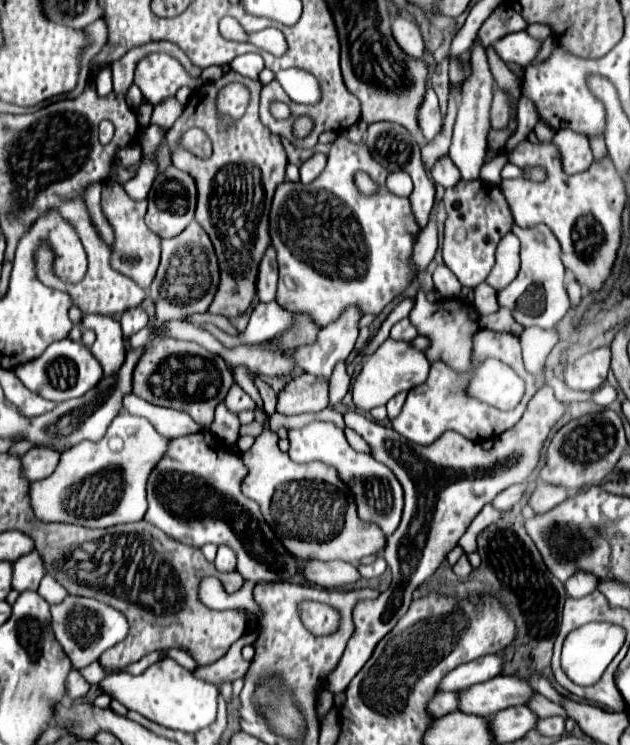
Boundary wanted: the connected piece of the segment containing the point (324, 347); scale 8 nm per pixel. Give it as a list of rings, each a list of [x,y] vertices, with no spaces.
[[[346,308],[340,320],[334,320],[320,330],[316,344],[302,346],[294,352],[298,366],[304,372],[330,378],[336,362],[346,360],[354,348],[358,338],[358,320],[360,312],[356,312],[356,308]]]

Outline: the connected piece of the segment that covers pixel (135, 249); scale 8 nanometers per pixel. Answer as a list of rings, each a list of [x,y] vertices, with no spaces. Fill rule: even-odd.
[[[106,180],[102,184],[102,212],[108,224],[112,224],[114,230],[114,244],[112,244],[112,268],[116,272],[130,276],[140,284],[140,288],[148,290],[154,276],[156,268],[160,264],[160,236],[154,234],[146,224],[144,224],[144,214],[146,214],[146,200],[136,202],[128,198],[124,192],[122,184]]]

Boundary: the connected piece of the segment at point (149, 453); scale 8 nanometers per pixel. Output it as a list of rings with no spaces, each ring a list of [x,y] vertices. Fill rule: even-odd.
[[[120,412],[116,420],[108,426],[106,436],[100,442],[80,442],[60,456],[60,464],[52,476],[30,484],[30,504],[38,520],[78,524],[86,528],[108,528],[126,522],[142,520],[146,512],[146,480],[158,460],[166,454],[168,440],[160,436],[154,426],[140,416]]]

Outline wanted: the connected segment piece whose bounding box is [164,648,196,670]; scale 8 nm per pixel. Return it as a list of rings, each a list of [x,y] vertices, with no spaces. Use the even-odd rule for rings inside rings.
[[[170,648],[170,650],[164,650],[164,656],[166,658],[172,658],[172,660],[176,660],[180,666],[184,666],[184,668],[188,668],[188,670],[192,670],[192,668],[196,668],[196,662],[192,660],[192,656],[188,654],[188,652],[184,652],[184,650],[176,650],[176,648]]]

